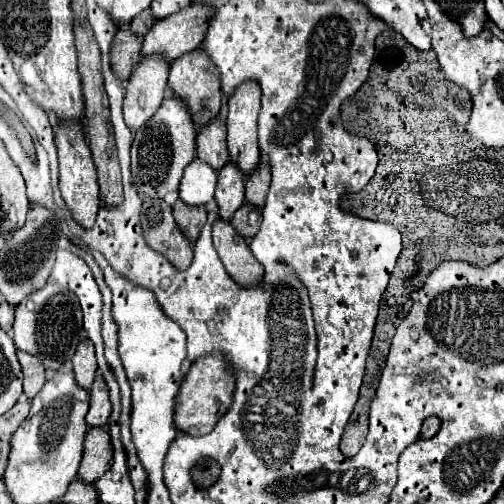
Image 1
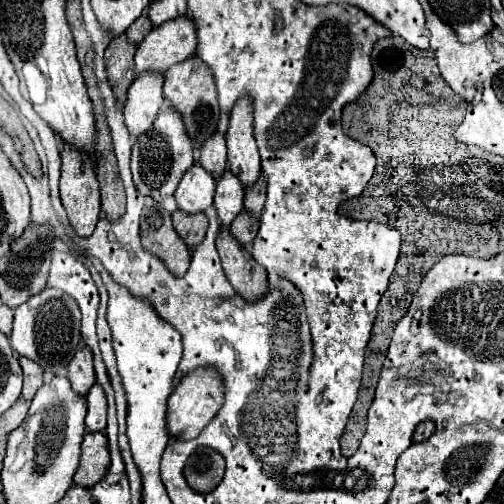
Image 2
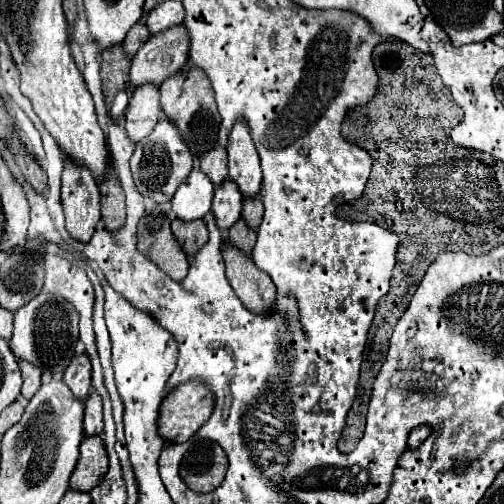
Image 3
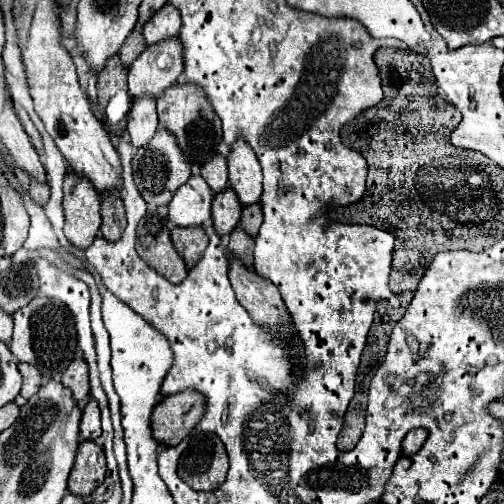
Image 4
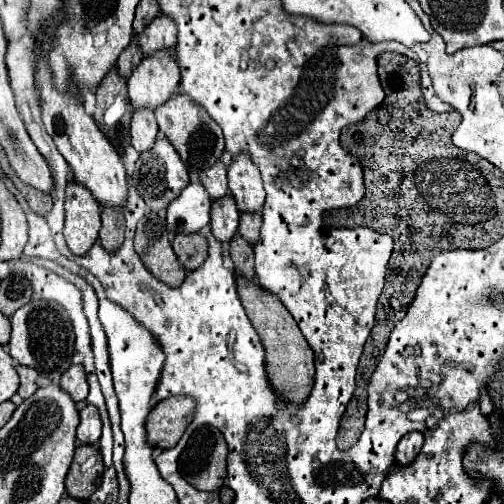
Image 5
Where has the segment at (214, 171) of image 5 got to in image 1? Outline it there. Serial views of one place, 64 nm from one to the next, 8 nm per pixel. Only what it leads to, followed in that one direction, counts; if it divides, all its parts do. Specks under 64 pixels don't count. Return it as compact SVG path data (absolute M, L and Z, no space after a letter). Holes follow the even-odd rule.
M216 118L198 134L198 158L206 164L212 164L212 170L220 172L228 162L226 148L226 126Z

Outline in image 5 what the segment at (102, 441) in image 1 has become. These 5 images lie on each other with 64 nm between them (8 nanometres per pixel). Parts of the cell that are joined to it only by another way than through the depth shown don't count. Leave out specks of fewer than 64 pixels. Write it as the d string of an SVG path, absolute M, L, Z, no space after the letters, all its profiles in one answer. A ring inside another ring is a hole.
M92 444L78 446L70 472L66 476L68 496L82 502L88 500L88 496L92 496L92 492L96 492L96 488L100 486L102 472L104 472L104 464L100 450Z

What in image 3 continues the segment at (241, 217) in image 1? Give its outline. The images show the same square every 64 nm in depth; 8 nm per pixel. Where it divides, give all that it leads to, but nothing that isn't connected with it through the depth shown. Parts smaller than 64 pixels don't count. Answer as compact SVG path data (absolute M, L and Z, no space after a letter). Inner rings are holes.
M238 220L230 230L228 230L228 242L238 248L240 252L244 252L246 256L250 256L254 242L256 242L256 232L250 230L242 220Z

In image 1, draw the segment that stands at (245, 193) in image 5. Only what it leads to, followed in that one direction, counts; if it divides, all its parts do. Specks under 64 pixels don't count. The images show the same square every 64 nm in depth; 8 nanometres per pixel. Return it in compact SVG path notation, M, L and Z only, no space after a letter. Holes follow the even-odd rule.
M246 82L236 88L228 100L228 152L230 162L250 176L258 162L260 150L256 140L256 120L260 112L260 88L256 82Z

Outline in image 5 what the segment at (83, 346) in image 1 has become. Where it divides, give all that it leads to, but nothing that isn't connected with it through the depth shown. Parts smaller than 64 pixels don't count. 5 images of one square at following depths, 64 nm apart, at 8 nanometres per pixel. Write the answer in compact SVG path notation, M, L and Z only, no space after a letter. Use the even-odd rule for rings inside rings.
M80 364L70 366L70 368L68 368L68 372L64 372L64 374L62 374L60 386L64 388L64 392L68 392L68 394L70 394L70 398L72 398L74 402L86 400L86 396L88 396L88 382L86 382L84 368L82 368Z

